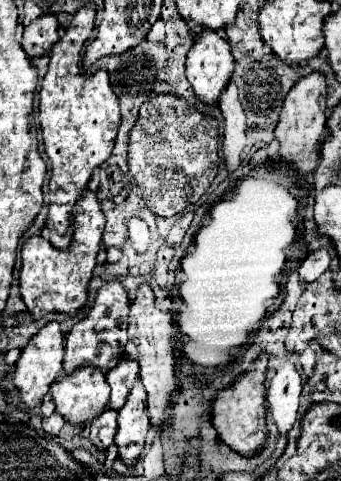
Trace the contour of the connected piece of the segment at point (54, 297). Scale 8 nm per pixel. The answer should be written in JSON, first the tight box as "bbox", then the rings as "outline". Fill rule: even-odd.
{"bbox":[20,190,104,318],"outline":[[[84,190],[82,198],[74,206],[74,234],[68,248],[58,250],[50,244],[48,238],[34,234],[30,236],[22,250],[22,270],[20,270],[20,294],[22,300],[32,314],[32,318],[40,318],[46,312],[64,312],[76,314],[86,304],[88,282],[92,278],[92,270],[96,266],[96,254],[100,250],[102,230],[104,230],[104,214],[100,210],[100,200],[92,190]]]}

